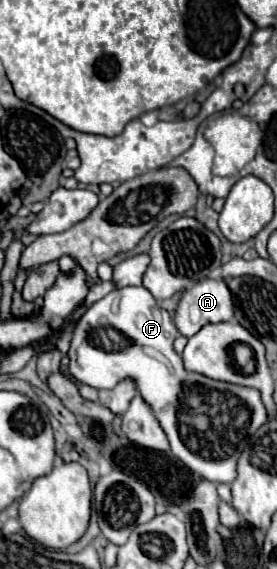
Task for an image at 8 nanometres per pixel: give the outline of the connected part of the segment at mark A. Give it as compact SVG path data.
M200 280L190 290L182 292L174 324L186 338L194 336L206 324L230 322L234 318L232 294L224 280Z

